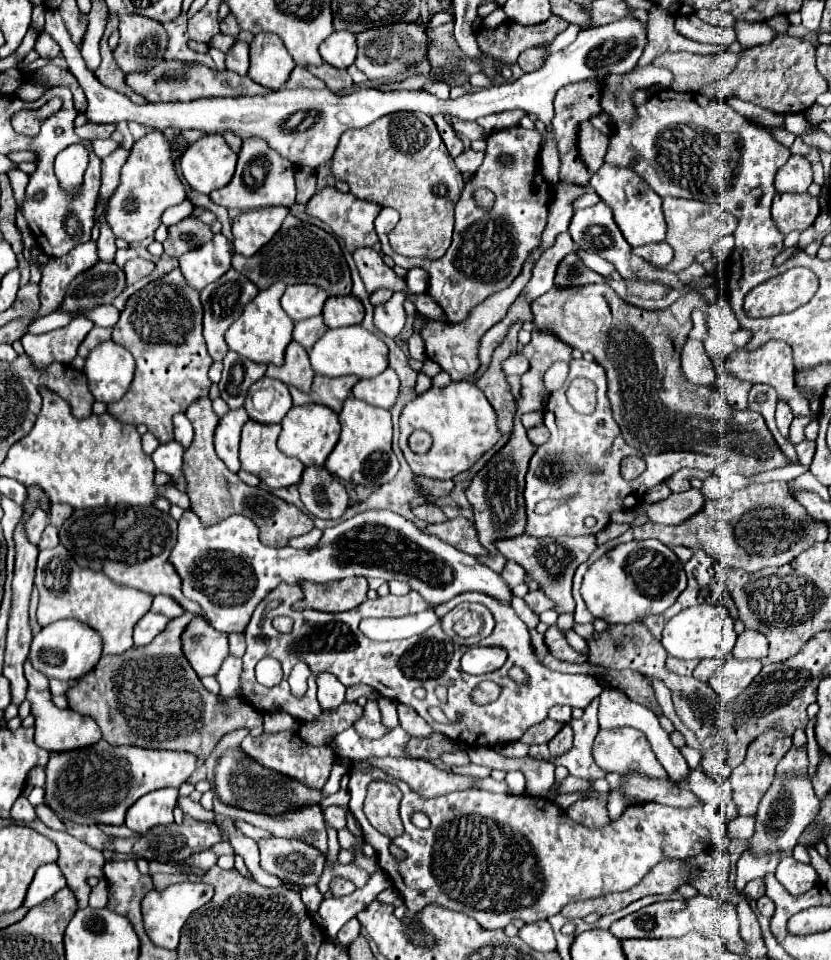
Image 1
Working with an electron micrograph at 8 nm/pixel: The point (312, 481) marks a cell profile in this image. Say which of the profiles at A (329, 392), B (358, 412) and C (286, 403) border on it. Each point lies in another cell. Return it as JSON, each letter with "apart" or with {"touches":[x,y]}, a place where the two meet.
{"A":"apart","B":{"touches":[332,474]},"C":"apart"}

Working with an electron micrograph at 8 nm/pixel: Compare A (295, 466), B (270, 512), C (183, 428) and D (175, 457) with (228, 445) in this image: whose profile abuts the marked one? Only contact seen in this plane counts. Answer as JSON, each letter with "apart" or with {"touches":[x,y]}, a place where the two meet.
{"A":{"touches":[239,443]},"B":{"touches":[217,453]},"C":"apart","D":"apart"}

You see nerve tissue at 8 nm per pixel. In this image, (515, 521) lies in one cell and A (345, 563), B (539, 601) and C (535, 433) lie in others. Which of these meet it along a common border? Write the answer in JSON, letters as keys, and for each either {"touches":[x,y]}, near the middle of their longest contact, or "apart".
{"A":{"touches":[487,566]},"B":"apart","C":{"touches":[529,439]}}

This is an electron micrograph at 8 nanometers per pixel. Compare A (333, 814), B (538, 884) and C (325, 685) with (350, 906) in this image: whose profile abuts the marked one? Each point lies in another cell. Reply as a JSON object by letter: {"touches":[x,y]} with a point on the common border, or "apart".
{"A":"apart","B":{"touches":[387,874]},"C":"apart"}

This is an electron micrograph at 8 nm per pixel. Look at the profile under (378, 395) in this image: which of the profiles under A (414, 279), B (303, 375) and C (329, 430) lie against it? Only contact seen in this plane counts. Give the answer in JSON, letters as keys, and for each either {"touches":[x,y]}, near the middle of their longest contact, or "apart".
{"A":"apart","B":"apart","C":"apart"}

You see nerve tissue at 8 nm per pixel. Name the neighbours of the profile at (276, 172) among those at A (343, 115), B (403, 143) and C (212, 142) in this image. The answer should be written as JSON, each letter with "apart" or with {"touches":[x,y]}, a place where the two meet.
{"A":{"touches":[272,147]},"B":"apart","C":{"touches":[232,176]}}

